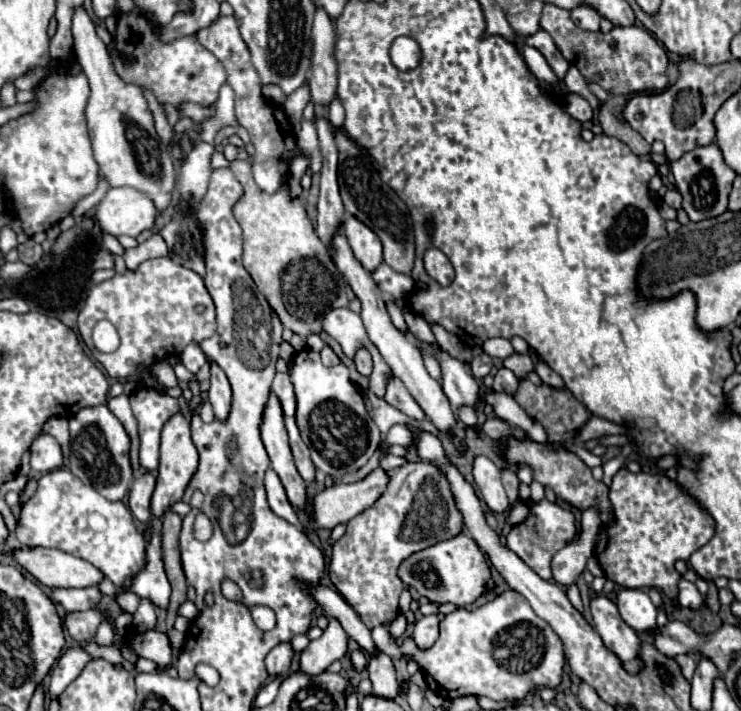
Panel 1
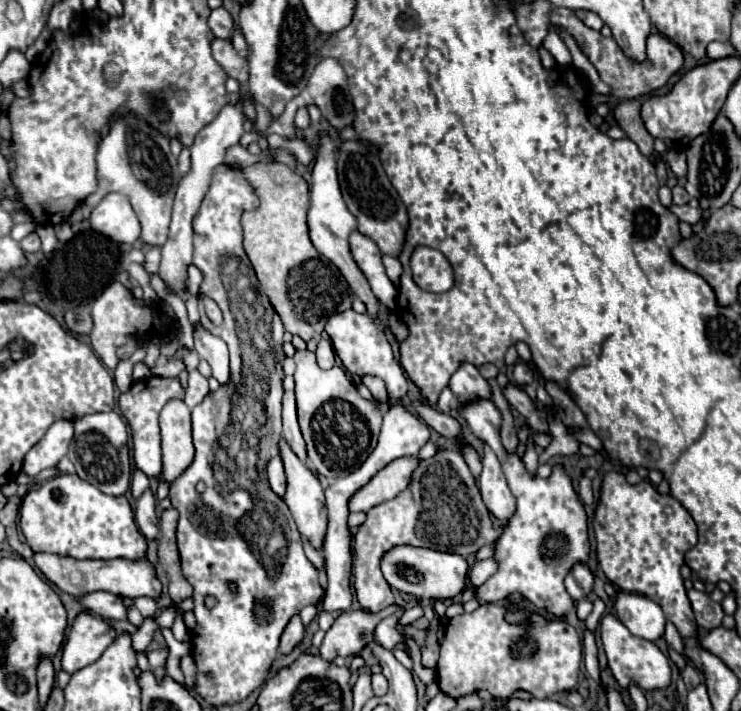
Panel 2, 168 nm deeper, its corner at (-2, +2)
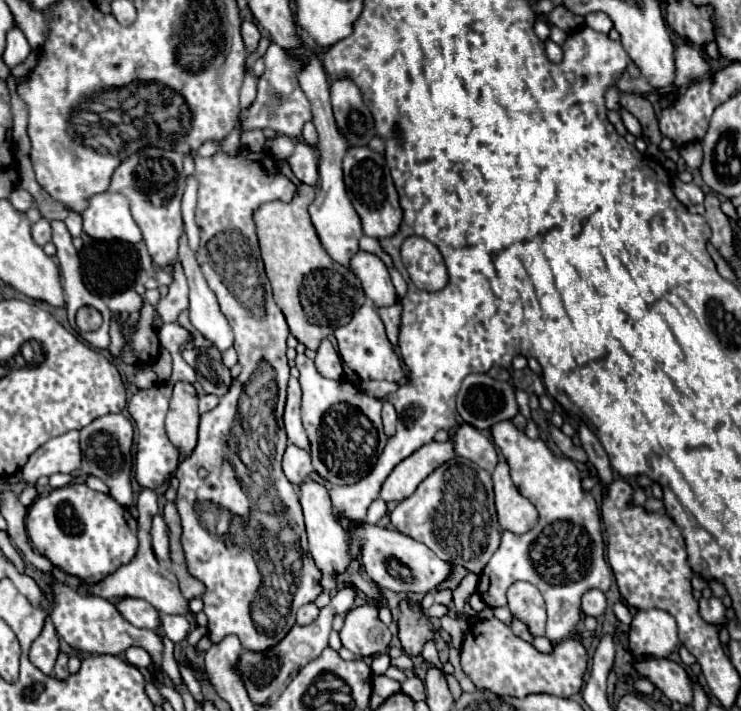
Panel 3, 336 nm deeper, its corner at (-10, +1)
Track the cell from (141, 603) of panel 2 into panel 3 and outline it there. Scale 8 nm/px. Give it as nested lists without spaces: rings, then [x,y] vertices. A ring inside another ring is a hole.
[[[161,615],[163,621],[163,633],[167,639],[171,639],[173,643],[179,643],[187,637],[189,633],[189,621],[181,615]]]

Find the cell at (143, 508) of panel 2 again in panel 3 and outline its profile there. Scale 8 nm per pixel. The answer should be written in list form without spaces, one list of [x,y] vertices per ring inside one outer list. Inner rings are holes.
[[[155,515],[153,527],[151,527],[151,545],[153,553],[161,563],[169,561],[169,529],[161,515]]]

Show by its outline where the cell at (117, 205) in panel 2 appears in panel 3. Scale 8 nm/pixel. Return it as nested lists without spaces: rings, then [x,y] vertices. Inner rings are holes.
[[[99,193],[89,199],[87,209],[81,213],[83,231],[91,239],[121,239],[127,243],[141,241],[141,229],[131,217],[129,201],[117,193]]]

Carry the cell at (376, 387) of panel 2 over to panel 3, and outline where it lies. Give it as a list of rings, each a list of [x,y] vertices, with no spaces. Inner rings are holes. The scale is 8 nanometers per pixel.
[[[383,401],[383,429],[387,437],[395,435],[395,421],[397,421],[397,415],[393,405],[389,401]]]

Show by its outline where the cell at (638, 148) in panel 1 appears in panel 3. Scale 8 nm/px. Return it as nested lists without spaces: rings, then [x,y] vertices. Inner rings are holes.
[[[621,93],[621,105],[639,119],[645,137],[651,141],[653,147],[657,147],[663,139],[661,131],[659,131],[659,123],[653,111],[653,105],[643,97],[643,95],[635,95],[635,93]]]

